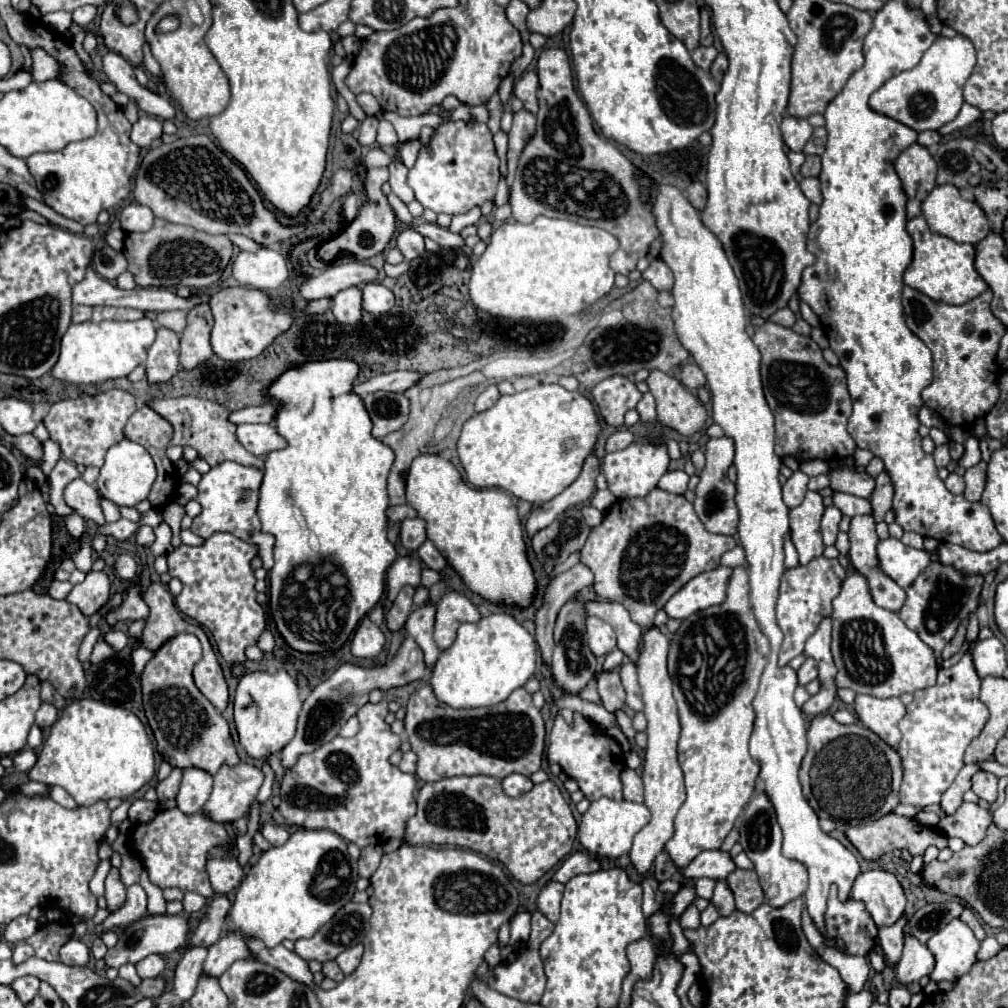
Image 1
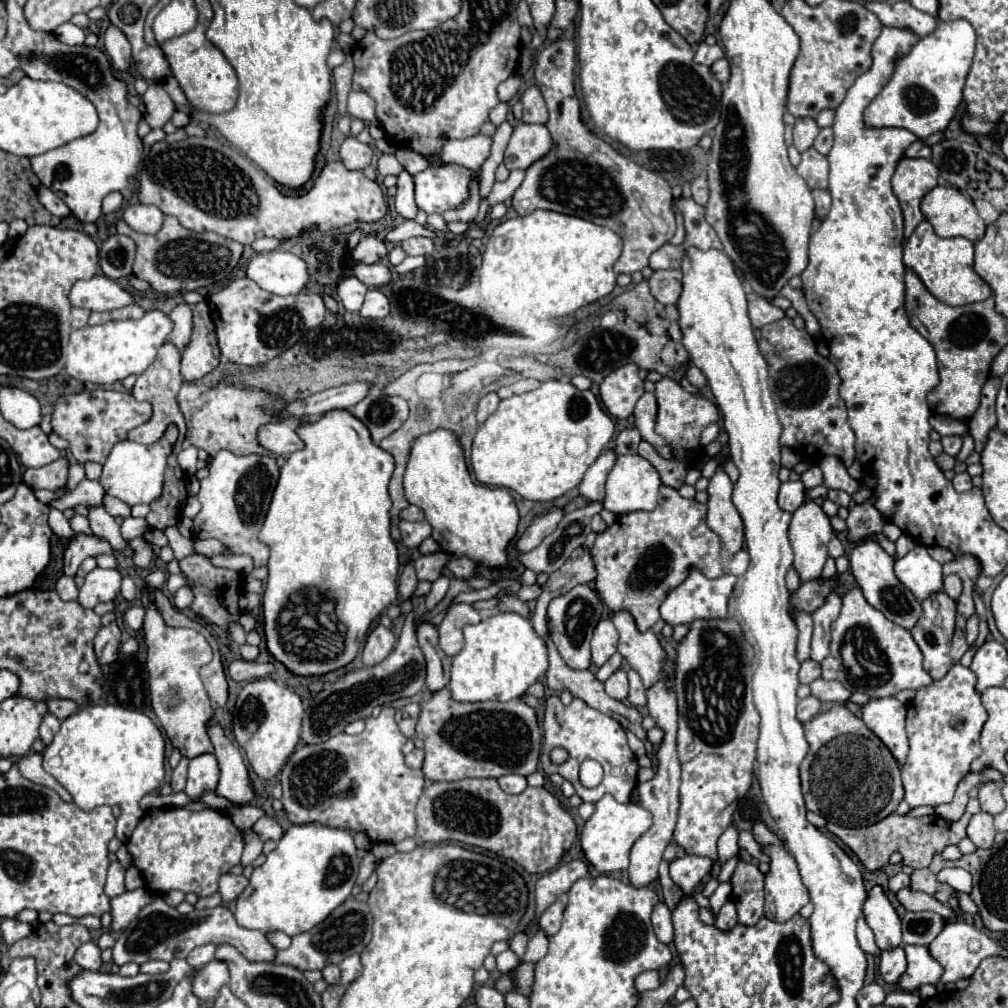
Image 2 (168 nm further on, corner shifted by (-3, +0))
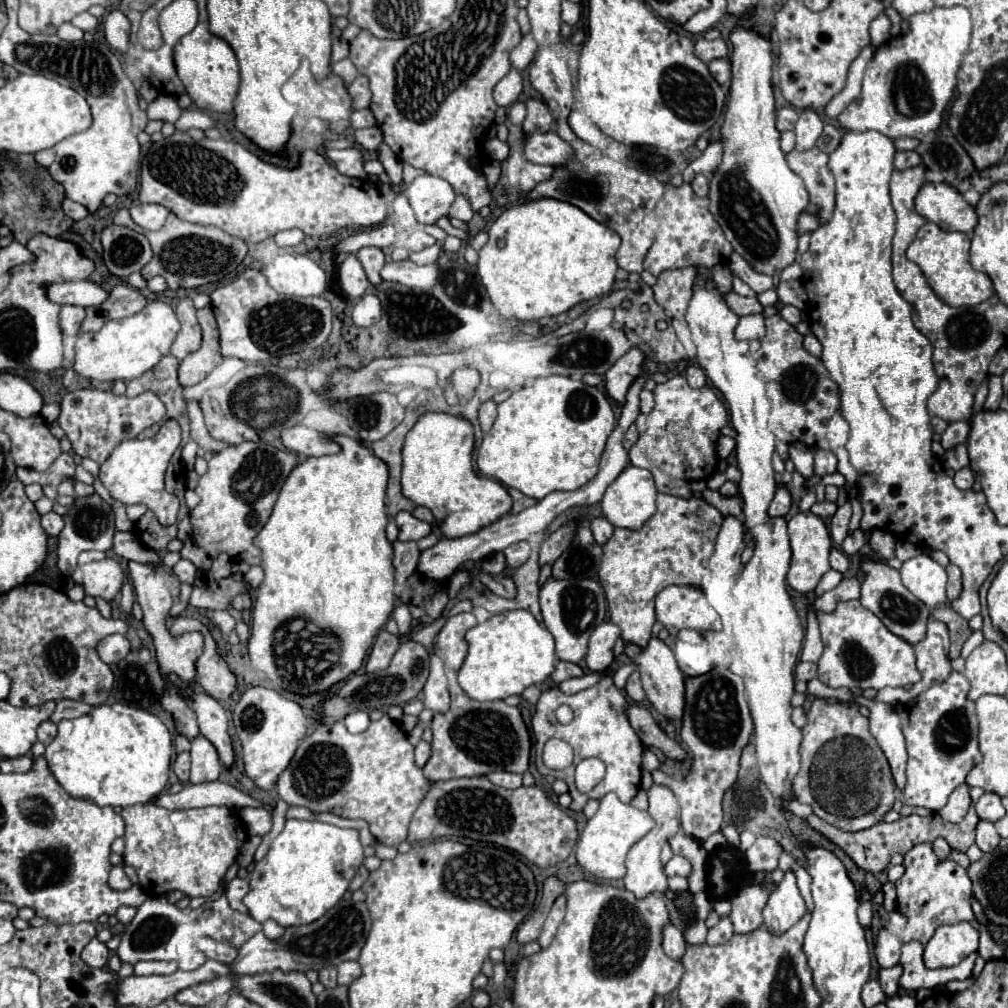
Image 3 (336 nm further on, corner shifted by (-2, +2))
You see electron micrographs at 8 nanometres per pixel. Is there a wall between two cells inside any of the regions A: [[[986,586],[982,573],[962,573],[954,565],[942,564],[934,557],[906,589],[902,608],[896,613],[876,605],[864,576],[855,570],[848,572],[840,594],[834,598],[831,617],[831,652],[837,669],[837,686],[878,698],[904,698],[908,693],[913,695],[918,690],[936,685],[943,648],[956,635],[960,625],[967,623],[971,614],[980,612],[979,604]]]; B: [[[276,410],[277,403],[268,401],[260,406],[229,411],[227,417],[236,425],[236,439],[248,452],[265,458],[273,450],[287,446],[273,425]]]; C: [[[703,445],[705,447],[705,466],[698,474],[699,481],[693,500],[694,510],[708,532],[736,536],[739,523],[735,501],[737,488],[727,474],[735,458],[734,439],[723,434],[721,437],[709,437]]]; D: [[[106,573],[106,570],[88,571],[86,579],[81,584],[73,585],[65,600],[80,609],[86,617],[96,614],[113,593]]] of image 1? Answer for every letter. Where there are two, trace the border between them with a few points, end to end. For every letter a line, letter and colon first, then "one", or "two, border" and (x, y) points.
A: two, border (897, 612), (900, 618), (933, 650), (936, 661), (939, 664)
B: two, border (272, 423), (243, 422), (236, 425)
C: one
D: one

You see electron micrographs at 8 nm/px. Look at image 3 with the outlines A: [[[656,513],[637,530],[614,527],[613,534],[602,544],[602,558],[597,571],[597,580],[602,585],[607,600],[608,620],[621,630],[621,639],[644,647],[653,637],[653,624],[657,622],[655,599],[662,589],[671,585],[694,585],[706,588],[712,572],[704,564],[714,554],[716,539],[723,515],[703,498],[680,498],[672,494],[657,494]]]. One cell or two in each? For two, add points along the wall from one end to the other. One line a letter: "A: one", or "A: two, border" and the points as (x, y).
A: one

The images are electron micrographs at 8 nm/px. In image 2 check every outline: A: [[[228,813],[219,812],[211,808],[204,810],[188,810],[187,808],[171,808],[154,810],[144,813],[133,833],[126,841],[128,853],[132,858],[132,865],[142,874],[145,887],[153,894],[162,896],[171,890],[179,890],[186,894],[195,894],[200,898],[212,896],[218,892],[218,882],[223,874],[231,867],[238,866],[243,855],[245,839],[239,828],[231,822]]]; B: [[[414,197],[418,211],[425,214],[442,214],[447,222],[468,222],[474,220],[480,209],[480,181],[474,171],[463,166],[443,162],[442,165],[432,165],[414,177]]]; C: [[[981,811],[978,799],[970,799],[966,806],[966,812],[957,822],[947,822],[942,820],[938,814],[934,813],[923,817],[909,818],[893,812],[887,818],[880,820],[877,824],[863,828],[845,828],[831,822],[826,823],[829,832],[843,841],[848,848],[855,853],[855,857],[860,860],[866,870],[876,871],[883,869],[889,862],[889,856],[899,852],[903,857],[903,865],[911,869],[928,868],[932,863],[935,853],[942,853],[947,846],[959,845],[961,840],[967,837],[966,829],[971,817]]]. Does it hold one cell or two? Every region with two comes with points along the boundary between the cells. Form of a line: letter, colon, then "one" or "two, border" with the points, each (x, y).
A: one
B: two, border (475, 177), (468, 183), (468, 195), (462, 203), (458, 207), (450, 207), (442, 214)
C: one

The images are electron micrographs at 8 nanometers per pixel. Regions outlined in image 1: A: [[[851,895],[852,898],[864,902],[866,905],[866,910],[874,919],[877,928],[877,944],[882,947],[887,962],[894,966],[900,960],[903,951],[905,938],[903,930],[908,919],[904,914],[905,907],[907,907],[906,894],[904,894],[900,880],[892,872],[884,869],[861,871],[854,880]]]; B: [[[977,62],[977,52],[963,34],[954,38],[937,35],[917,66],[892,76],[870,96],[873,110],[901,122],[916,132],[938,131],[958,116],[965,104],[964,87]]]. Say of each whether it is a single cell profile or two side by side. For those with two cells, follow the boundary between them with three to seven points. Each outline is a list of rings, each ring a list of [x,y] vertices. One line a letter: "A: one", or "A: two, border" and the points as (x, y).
A: two, border (904, 914), (900, 915), (891, 924), (881, 925), (877, 928)
B: one

